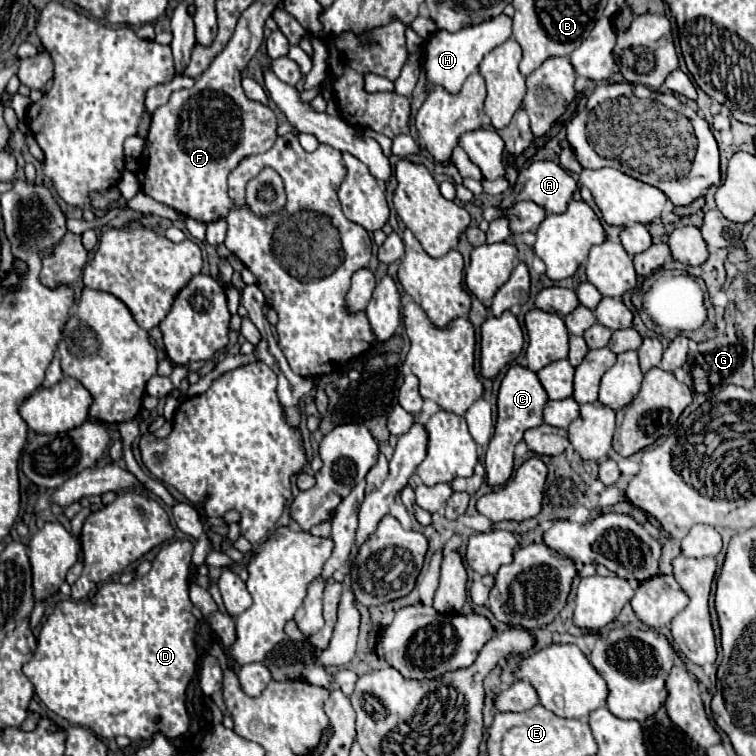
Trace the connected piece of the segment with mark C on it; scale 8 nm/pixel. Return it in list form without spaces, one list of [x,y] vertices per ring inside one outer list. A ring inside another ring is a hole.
[[[511,365],[505,373],[497,397],[497,423],[495,433],[489,441],[487,453],[485,453],[485,469],[487,469],[487,481],[489,485],[505,485],[507,479],[513,473],[513,449],[523,439],[523,433],[531,427],[539,427],[543,423],[543,405],[547,403],[547,393],[543,385],[537,379],[537,373],[533,373],[527,367]]]

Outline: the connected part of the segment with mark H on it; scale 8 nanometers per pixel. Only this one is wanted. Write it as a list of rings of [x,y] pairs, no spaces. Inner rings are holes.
[[[507,15],[493,17],[473,27],[465,27],[457,33],[435,31],[425,45],[425,75],[427,75],[427,91],[433,87],[443,87],[447,93],[459,93],[465,79],[477,71],[481,59],[491,53],[495,47],[505,43],[511,37],[511,19]]]

